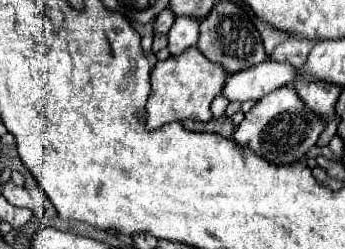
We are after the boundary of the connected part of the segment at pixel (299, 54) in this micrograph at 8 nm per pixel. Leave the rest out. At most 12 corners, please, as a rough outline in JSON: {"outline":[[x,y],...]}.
{"outline":[[290,37],[270,59],[300,69],[314,47],[310,39]]}

